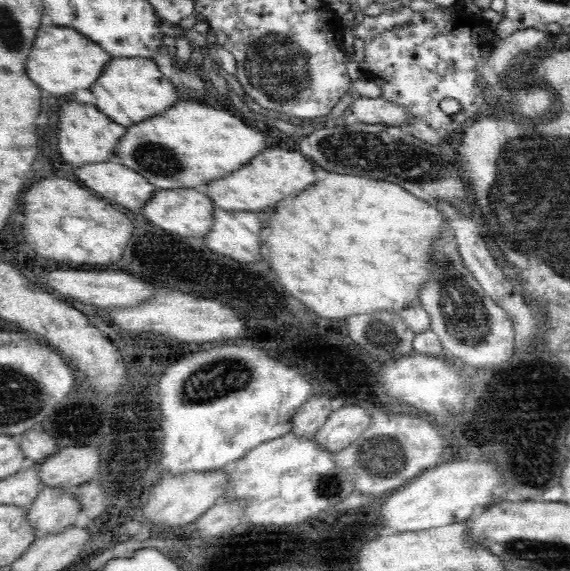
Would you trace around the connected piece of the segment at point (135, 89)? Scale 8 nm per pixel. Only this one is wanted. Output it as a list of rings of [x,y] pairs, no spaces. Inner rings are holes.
[[[142,58],[114,59],[100,76],[100,81],[91,87],[91,92],[98,99],[97,107],[100,111],[128,128],[165,114],[183,99],[176,84],[160,70],[157,63]]]

